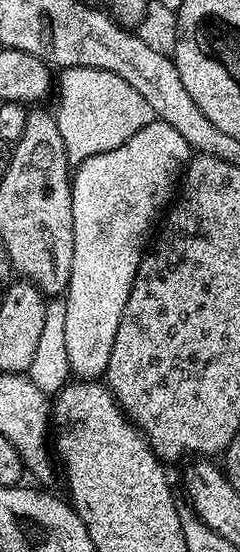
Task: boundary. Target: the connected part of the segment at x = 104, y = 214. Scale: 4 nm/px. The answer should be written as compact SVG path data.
M155 118L148 126L132 134L124 146L96 154L75 167L70 189L73 216L72 274L64 293L64 342L68 345L68 362L75 377L84 380L105 377L108 358L112 358L112 342L116 342L116 326L120 326L120 314L124 310L124 302L128 302L128 294L138 273L154 220L160 220L165 208L171 203L172 193L191 155L192 149L184 142L184 138L180 138L180 133L172 130L172 126L163 120Z

